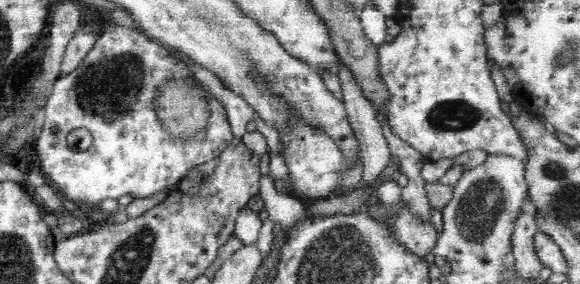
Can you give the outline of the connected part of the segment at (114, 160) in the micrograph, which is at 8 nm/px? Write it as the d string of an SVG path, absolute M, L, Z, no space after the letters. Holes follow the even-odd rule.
M112 23L110 26L106 27L102 35L99 36L98 40L95 42L94 48L86 55L80 67L77 67L72 72L54 81L52 94L48 95L45 102L42 125L36 136L36 149L41 160L42 174L50 178L49 183L51 186L56 186L56 188L58 188L59 195L66 204L76 206L91 204L94 206L94 204L102 204L104 200L118 200L118 198L122 198L122 196L126 195L133 196L134 198L150 198L150 196L162 192L164 188L170 188L173 184L176 184L186 174L189 168L216 158L217 155L228 148L228 145L232 142L234 133L232 133L232 127L230 127L226 106L218 101L207 87L199 86L199 80L194 76L194 71L192 71L192 69L193 68L191 68L187 62L178 59L176 55L172 54L172 52L170 52L170 47L162 45L162 43L158 43L158 41L152 41L150 37L144 35L142 31L136 30L136 28L119 26ZM168 82L188 82L193 87L193 94L202 96L207 104L207 109L209 110L207 122L199 131L194 131L192 135L177 135L176 133L172 133L172 131L165 127L163 122L160 121L158 100L160 94L163 93L163 85L168 85ZM78 128L86 128L86 130L90 132L92 144L87 150L74 152L74 150L68 148L66 138L68 138L68 134L70 134L72 130L78 130Z

